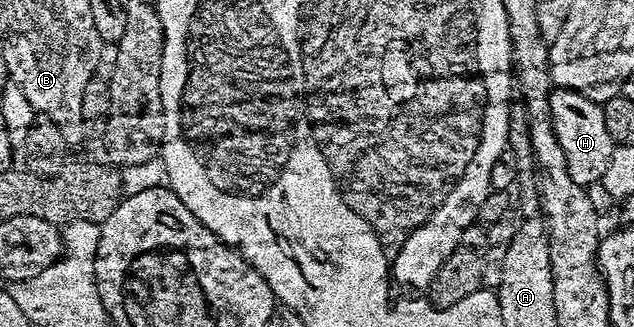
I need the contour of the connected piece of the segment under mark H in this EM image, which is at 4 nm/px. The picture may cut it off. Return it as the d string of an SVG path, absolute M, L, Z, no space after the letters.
M554 88L549 94L549 114L555 139L563 149L563 159L567 161L571 179L586 187L596 186L603 171L607 171L607 163L611 163L611 151L614 147L607 126L603 123L601 105L570 89Z

